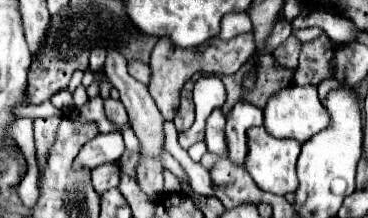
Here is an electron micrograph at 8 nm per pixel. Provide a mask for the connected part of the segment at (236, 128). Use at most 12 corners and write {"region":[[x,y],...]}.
{"region":[[241,99],[225,119],[227,157],[243,165],[247,129],[263,111]]}

